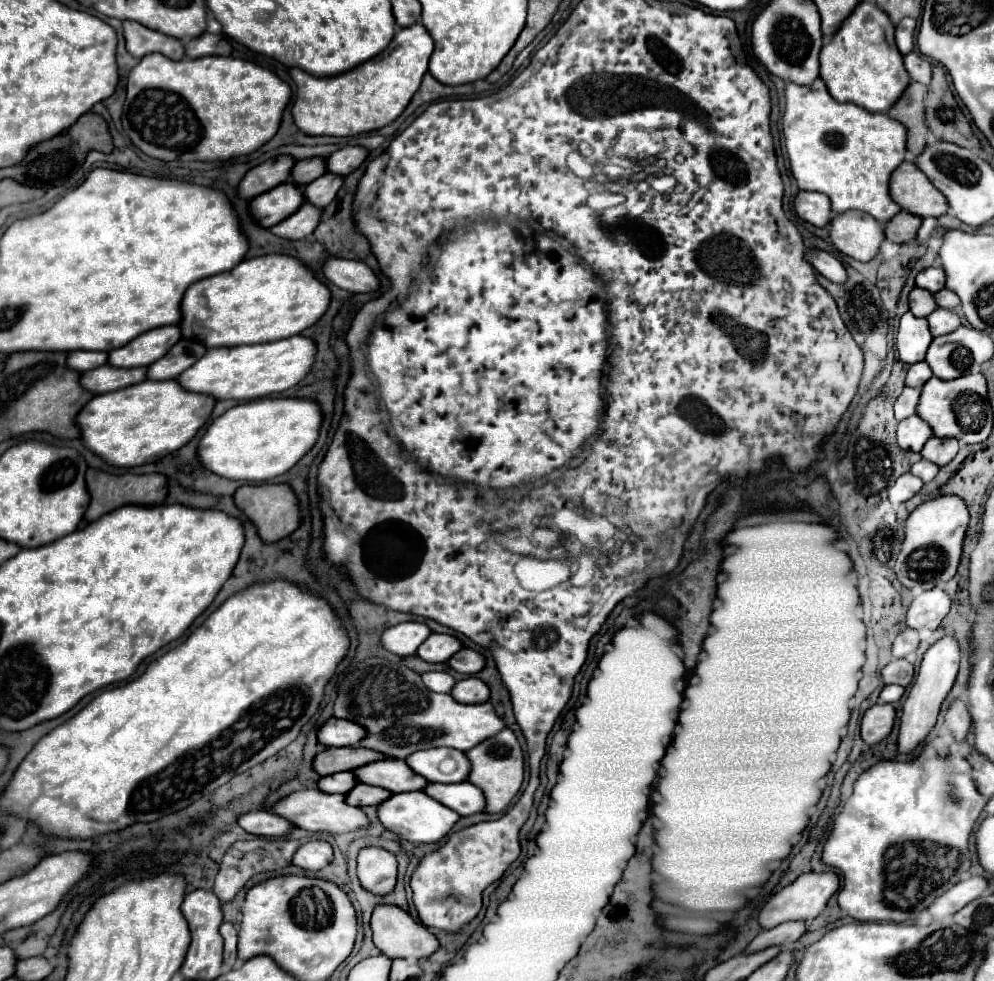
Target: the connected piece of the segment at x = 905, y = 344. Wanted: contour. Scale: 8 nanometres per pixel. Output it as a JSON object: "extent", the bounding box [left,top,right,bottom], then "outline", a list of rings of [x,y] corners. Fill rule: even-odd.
{"extent":[896,312,932,364],"outline":[[[906,312],[900,320],[900,328],[896,334],[896,348],[900,360],[906,364],[922,362],[930,342],[932,342],[932,334],[928,330],[926,318],[918,318],[912,312]]]}

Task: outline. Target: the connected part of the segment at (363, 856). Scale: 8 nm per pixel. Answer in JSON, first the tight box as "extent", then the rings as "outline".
{"extent":[358,846,396,896],"outline":[[[378,846],[362,848],[358,852],[358,878],[374,894],[384,896],[392,892],[396,884],[396,856]]]}

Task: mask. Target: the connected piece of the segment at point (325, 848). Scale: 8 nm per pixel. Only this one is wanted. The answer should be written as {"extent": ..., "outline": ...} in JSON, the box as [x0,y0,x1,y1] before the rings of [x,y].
{"extent":[292,840,332,872],"outline":[[[312,840],[300,846],[292,858],[292,864],[316,872],[332,862],[332,846],[324,840]]]}

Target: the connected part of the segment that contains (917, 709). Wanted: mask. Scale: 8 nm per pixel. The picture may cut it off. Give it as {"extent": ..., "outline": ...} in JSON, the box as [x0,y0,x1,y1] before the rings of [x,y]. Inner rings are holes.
{"extent":[898,636,960,752],"outline":[[[948,636],[938,640],[924,654],[924,660],[920,664],[918,676],[914,678],[912,690],[910,690],[908,698],[904,700],[904,706],[902,706],[902,718],[900,718],[902,724],[900,724],[900,736],[898,736],[900,752],[912,752],[928,738],[928,732],[936,724],[936,716],[940,712],[940,704],[948,696],[948,692],[950,692],[950,688],[952,688],[952,684],[956,680],[958,664],[960,664],[958,642],[954,638],[948,638]]]}

